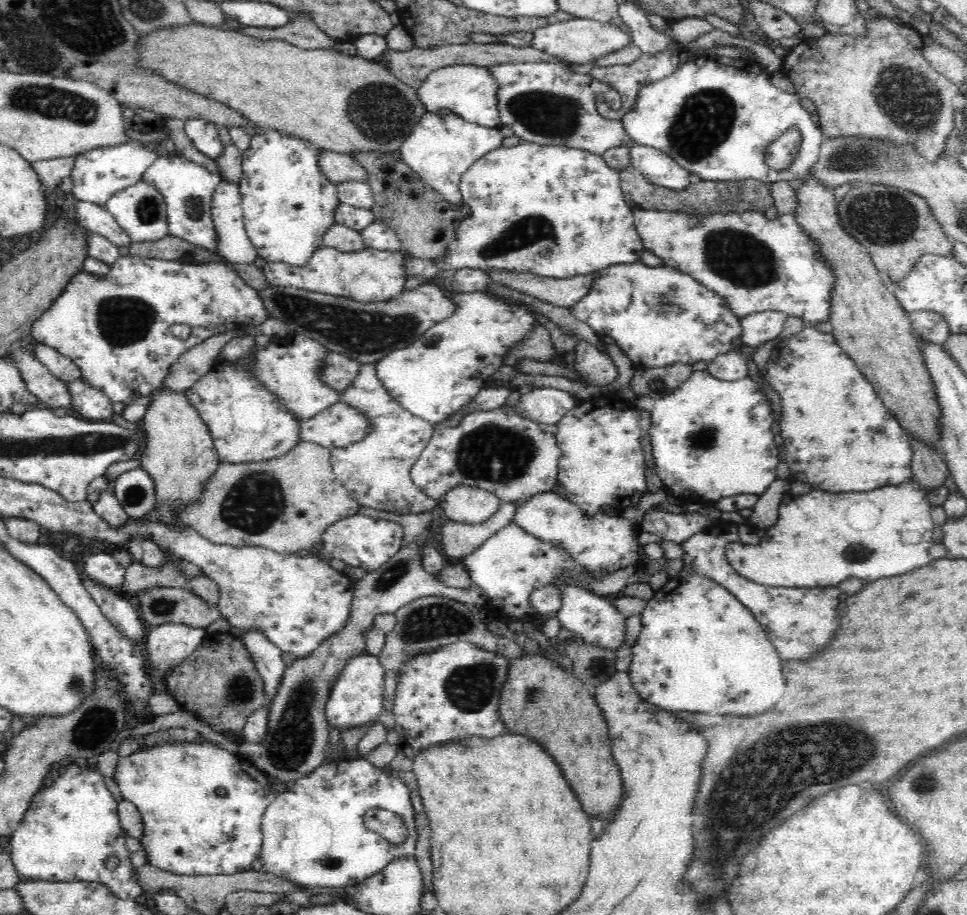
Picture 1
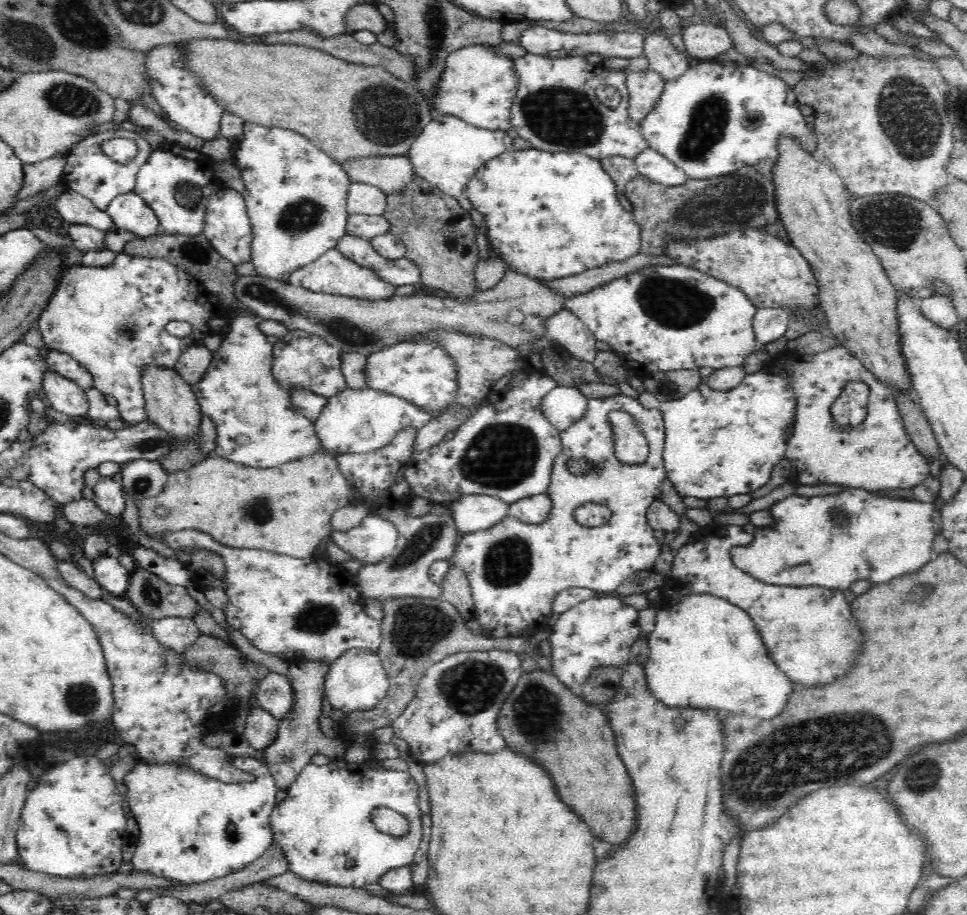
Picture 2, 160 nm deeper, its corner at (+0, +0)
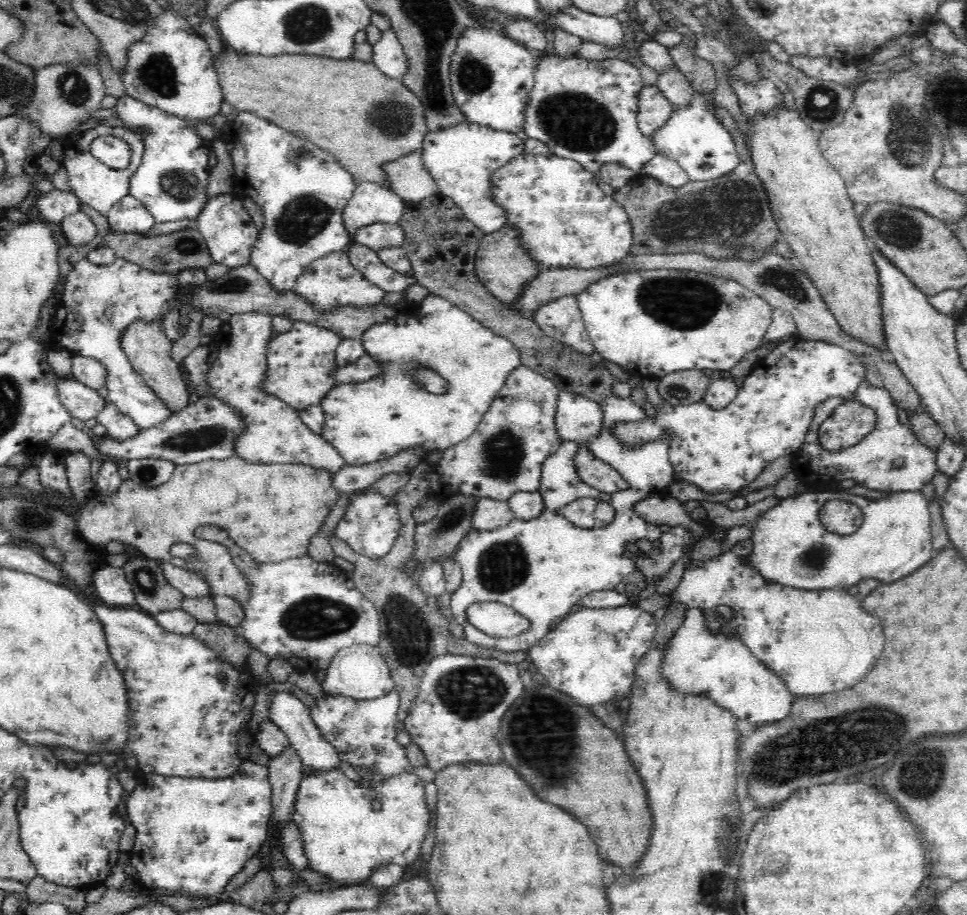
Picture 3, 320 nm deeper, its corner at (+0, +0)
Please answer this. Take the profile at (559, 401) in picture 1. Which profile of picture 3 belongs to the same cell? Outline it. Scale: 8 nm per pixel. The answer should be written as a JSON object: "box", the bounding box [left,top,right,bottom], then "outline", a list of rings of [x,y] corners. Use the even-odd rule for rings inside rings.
{"box":[555,391,605,448],"outline":[[[559,391],[555,423],[563,441],[589,448],[589,444],[602,432],[605,414],[598,401]]]}

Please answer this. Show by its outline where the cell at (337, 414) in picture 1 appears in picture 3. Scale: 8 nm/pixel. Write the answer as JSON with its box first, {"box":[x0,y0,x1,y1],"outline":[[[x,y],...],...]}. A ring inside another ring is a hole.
{"box":[320,294,521,465],"outline":[[[432,294],[394,318],[372,324],[362,332],[360,340],[366,355],[379,364],[381,372],[368,381],[338,383],[320,402],[325,418],[322,436],[342,455],[347,465],[375,463],[406,449],[426,449],[427,460],[430,452],[452,448],[477,429],[496,392],[506,383],[510,372],[521,366],[520,353],[510,340],[492,332],[448,300]],[[420,368],[442,376],[448,382],[448,390],[442,394],[426,390],[418,381]]]}

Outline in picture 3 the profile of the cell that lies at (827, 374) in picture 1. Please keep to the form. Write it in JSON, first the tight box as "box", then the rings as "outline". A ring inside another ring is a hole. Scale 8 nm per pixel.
{"box":[792,381,937,492],"outline":[[[864,381],[858,388],[853,400],[874,410],[877,416],[874,430],[867,434],[862,442],[854,446],[837,451],[828,451],[822,448],[819,439],[820,425],[841,404],[845,403],[845,399],[842,397],[830,397],[826,402],[815,408],[815,415],[804,444],[792,454],[792,471],[798,478],[814,485],[832,480],[832,478],[840,481],[852,478],[860,486],[884,492],[919,491],[926,482],[930,482],[937,471],[937,451],[924,445],[912,429],[908,427],[908,424],[900,422],[898,408],[892,403],[893,398],[889,391],[884,387],[877,388],[868,381]]]}

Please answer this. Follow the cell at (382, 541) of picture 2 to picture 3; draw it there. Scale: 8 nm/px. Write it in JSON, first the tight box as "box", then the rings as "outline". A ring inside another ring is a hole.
{"box":[335,487,402,559],"outline":[[[369,487],[352,493],[344,517],[339,519],[335,535],[341,538],[355,553],[379,559],[386,556],[396,544],[402,521],[400,509],[393,496],[384,496]]]}

